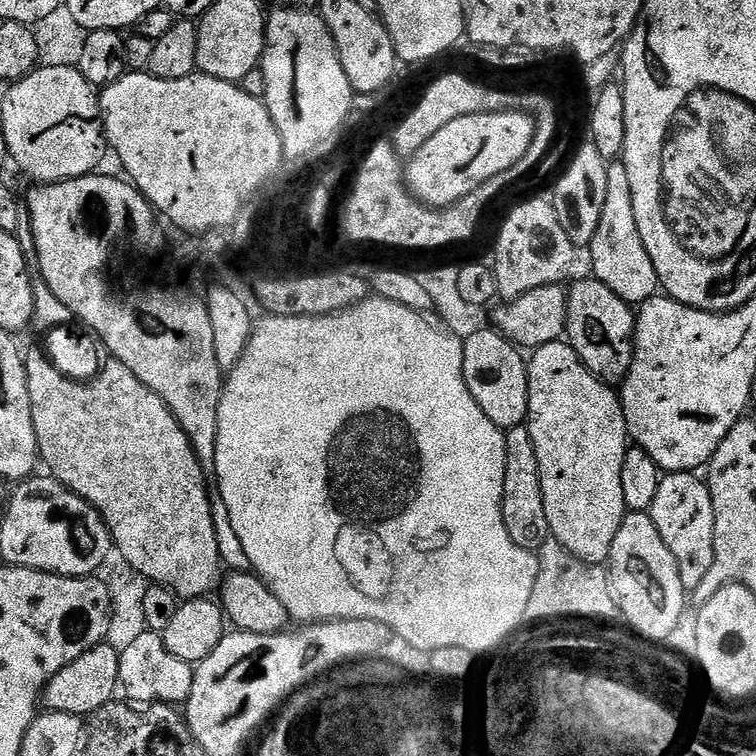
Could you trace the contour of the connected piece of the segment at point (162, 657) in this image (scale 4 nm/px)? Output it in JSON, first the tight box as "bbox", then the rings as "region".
{"bbox":[119,631,193,706],"region":[[[146,631],[120,652],[119,687],[129,696],[129,701],[140,706],[155,703],[180,706],[190,694],[193,671],[193,665],[187,664],[182,658],[174,658],[174,654],[166,650],[166,642],[161,633]]]}

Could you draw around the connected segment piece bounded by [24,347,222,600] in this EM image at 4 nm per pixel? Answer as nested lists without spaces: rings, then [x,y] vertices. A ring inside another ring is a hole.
[[[41,348],[25,351],[27,389],[31,417],[40,447],[40,460],[48,463],[55,479],[71,488],[98,509],[112,532],[115,551],[126,558],[135,572],[152,584],[169,588],[184,600],[204,598],[222,580],[220,572],[221,537],[216,535],[212,515],[212,496],[204,485],[205,465],[196,457],[189,436],[164,399],[135,378],[122,362],[107,359],[99,373],[87,381],[73,381],[55,368]],[[204,515],[204,520],[184,516]]]

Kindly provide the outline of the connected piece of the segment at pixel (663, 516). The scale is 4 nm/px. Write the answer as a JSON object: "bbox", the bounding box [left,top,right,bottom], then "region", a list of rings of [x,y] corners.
{"bbox":[650,471,714,590],"region":[[[691,471],[667,473],[661,479],[650,509],[658,534],[662,534],[678,562],[685,590],[702,586],[702,578],[706,578],[710,566],[714,566],[714,506],[707,483],[698,476]]]}

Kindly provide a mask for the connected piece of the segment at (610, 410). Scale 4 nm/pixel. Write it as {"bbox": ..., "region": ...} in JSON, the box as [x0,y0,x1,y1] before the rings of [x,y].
{"bbox":[526,342,630,564],"region":[[[567,342],[543,344],[527,357],[528,418],[526,431],[538,458],[549,533],[588,564],[604,564],[626,515],[622,498],[622,462],[630,447],[626,418],[617,389],[595,376]]]}

